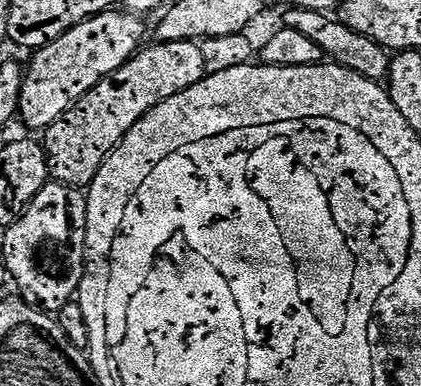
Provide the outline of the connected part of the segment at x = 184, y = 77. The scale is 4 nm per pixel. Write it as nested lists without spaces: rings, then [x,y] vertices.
[[[181,40],[167,44],[154,42],[151,45],[151,48],[143,47],[135,52],[128,63],[120,66],[120,70],[102,77],[102,81],[96,87],[88,90],[63,116],[56,118],[56,122],[45,129],[46,166],[49,175],[57,183],[67,186],[89,186],[96,178],[106,156],[117,148],[118,143],[128,134],[128,130],[132,130],[132,126],[140,122],[140,118],[147,116],[160,102],[196,86],[196,82],[200,82],[203,76],[207,75],[206,56],[198,49],[201,47],[195,41]]]

